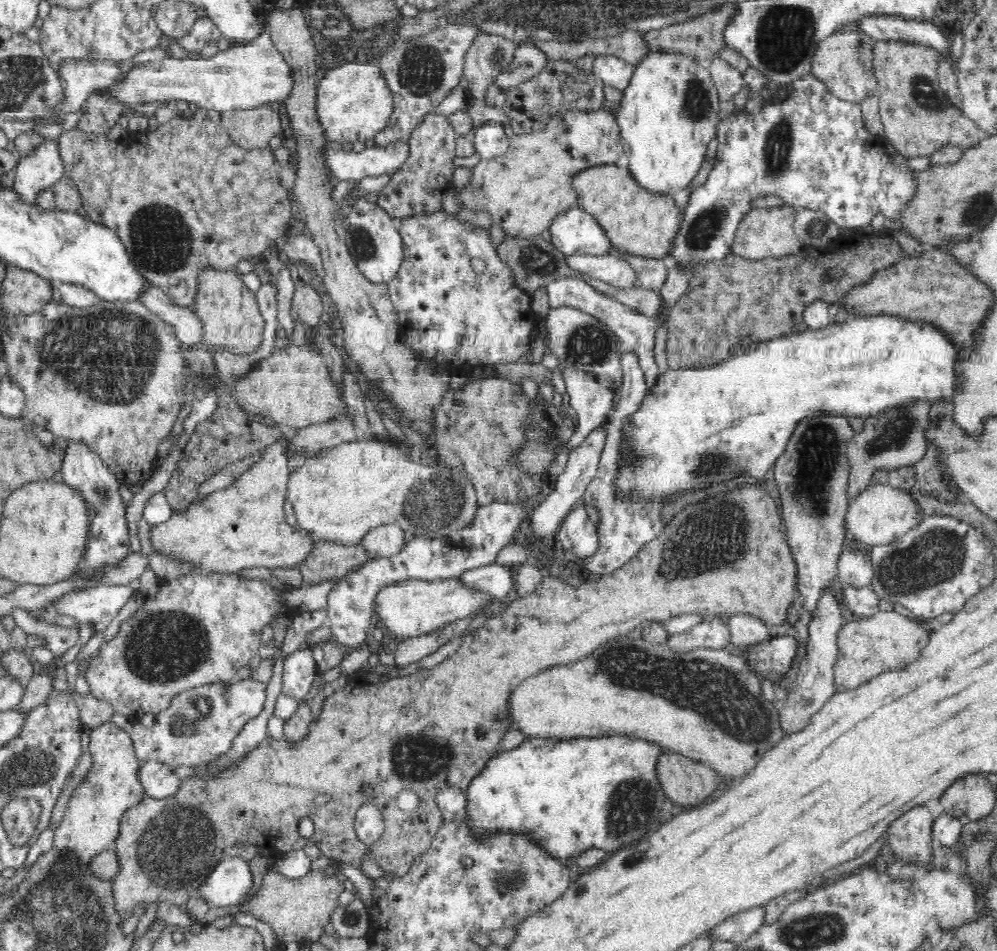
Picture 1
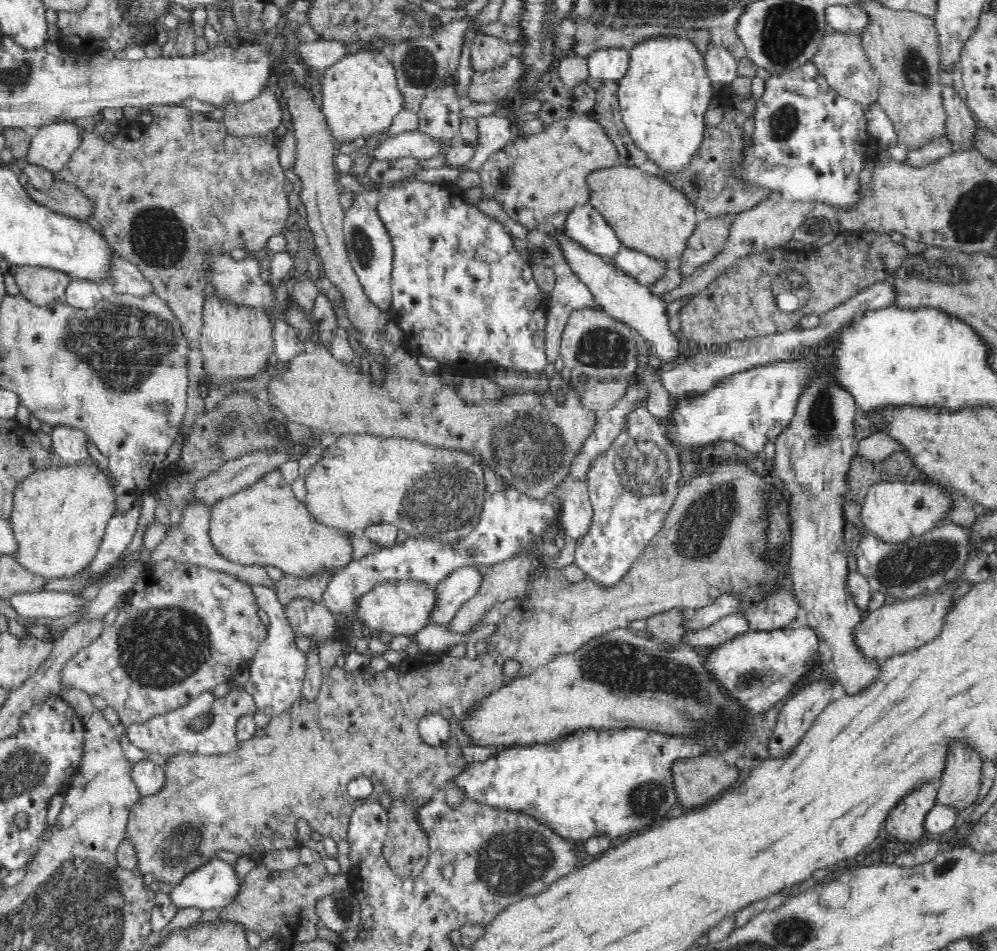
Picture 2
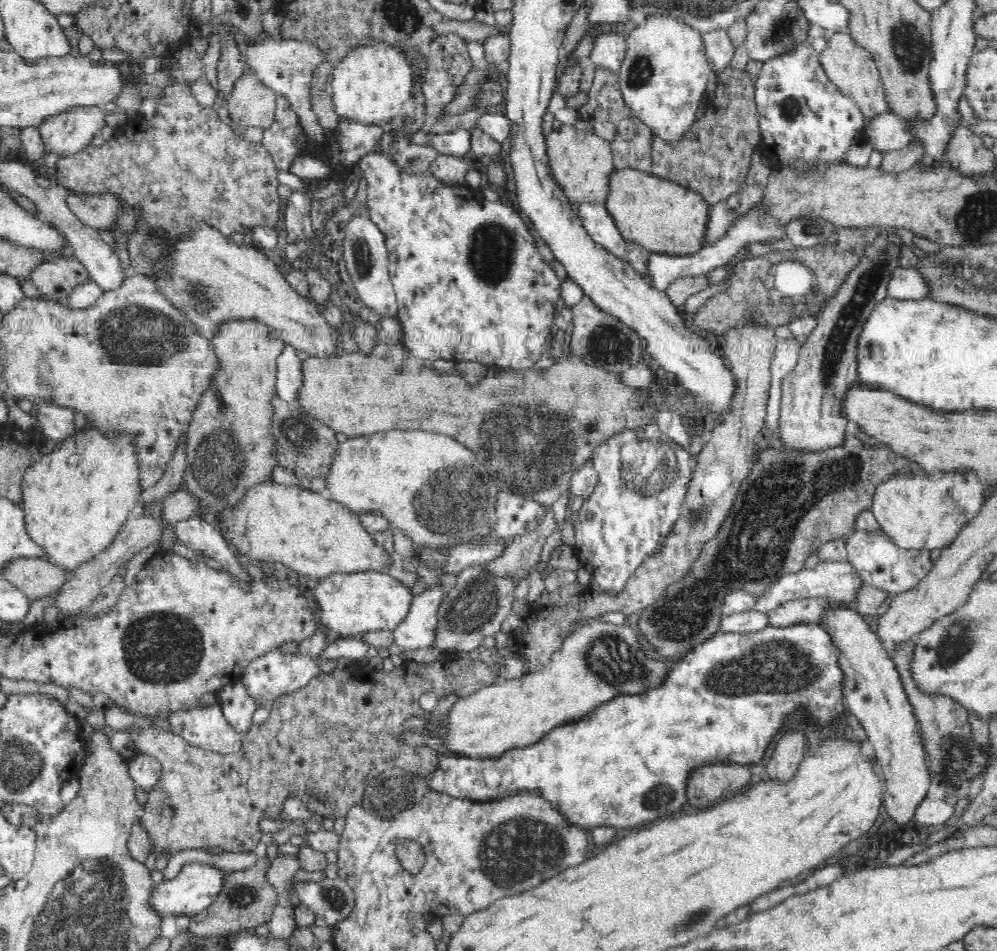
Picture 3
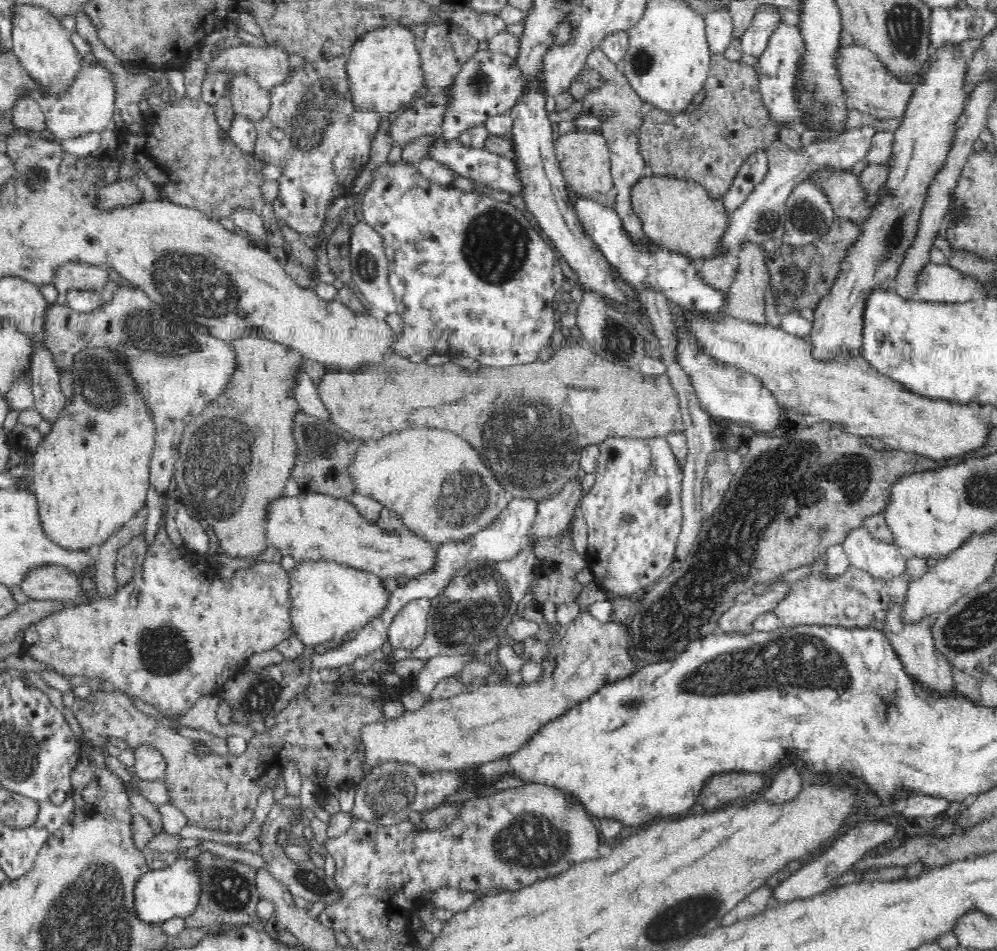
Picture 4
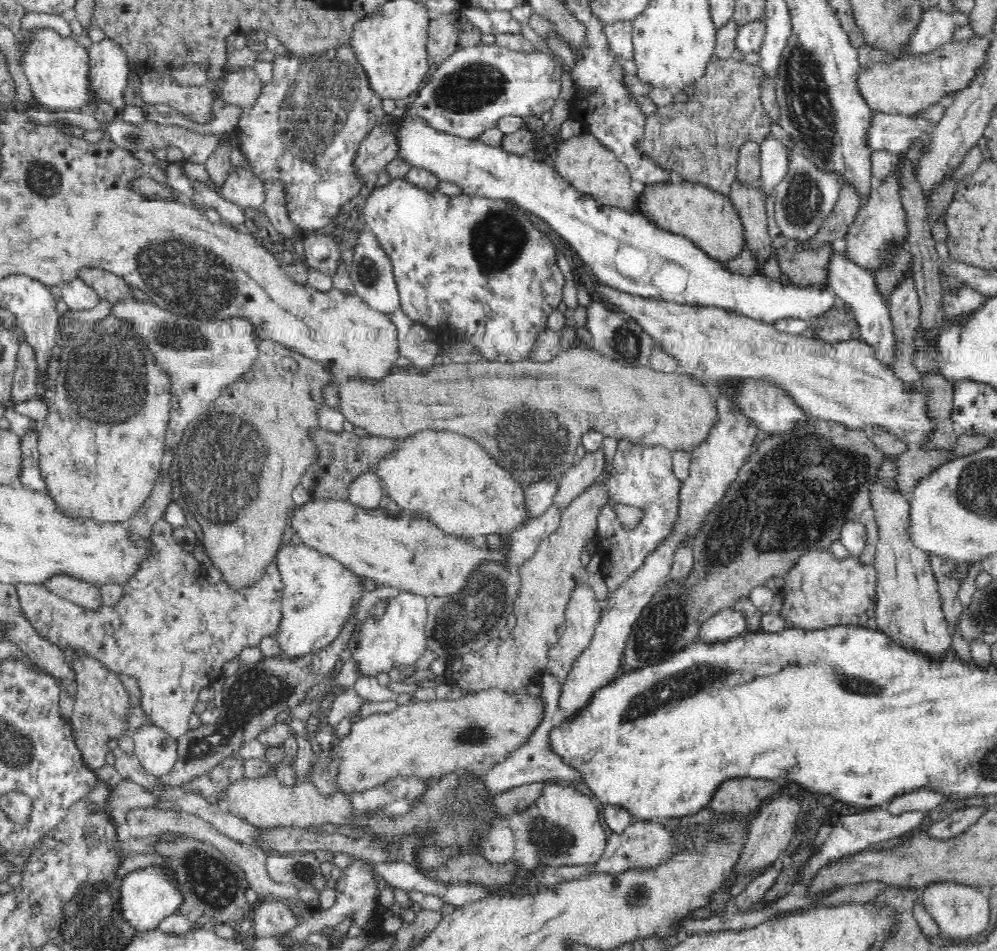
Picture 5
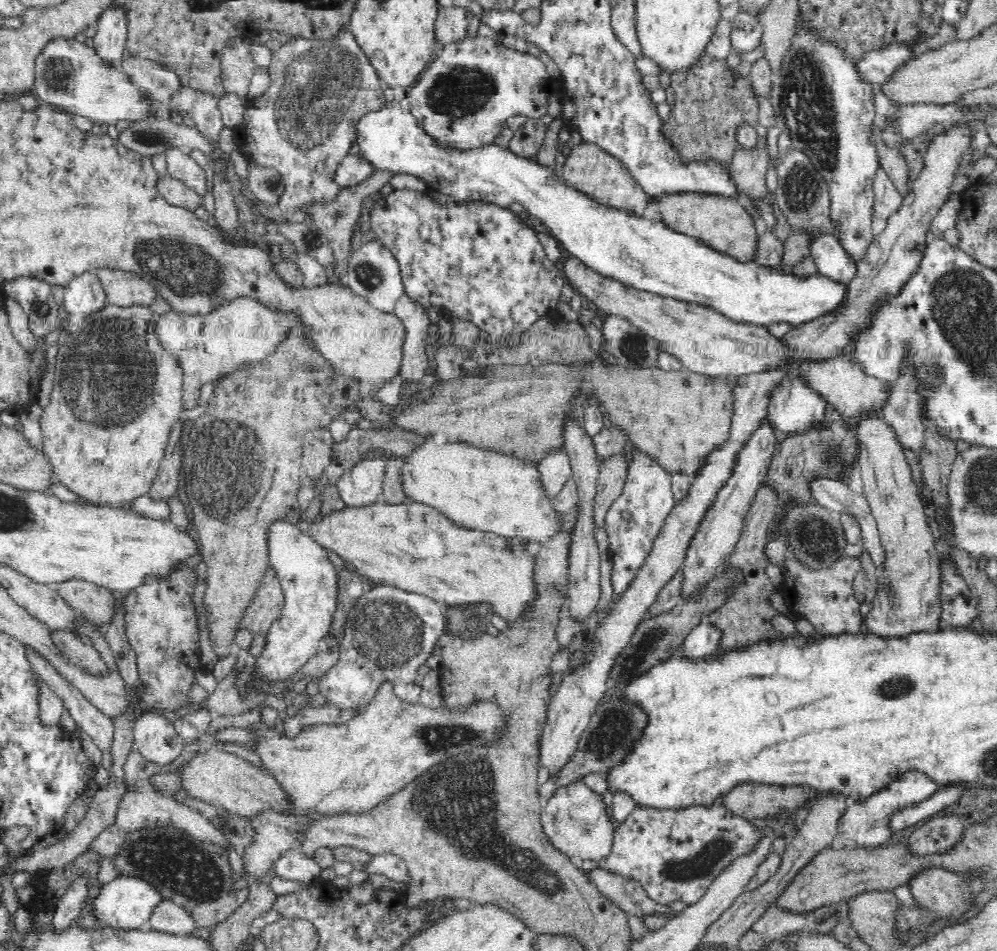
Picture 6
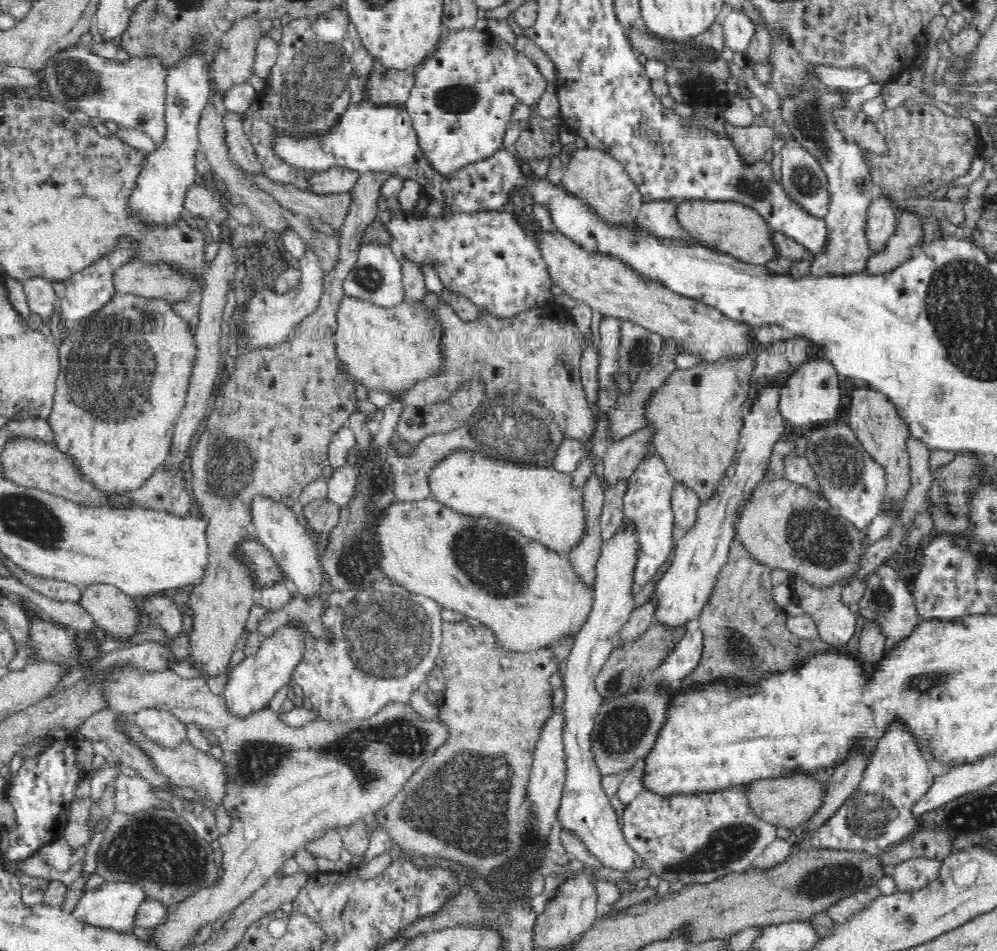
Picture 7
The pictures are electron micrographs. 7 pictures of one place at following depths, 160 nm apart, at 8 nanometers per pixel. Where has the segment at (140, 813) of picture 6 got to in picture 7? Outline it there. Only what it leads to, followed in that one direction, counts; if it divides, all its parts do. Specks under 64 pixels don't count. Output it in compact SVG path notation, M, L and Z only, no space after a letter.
M123 775L113 784L115 810L119 813L132 814L148 811L150 808L170 808L171 803L158 797L146 778L141 775Z

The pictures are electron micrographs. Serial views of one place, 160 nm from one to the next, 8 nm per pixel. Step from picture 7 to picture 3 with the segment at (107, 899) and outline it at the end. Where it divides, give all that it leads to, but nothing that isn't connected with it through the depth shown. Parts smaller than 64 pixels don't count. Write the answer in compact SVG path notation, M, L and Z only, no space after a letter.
M199 863L184 864L182 870L178 872L178 876L174 876L170 880L162 880L154 886L150 891L148 905L162 919L168 916L192 918L213 904L220 888L222 888L222 871L220 869Z

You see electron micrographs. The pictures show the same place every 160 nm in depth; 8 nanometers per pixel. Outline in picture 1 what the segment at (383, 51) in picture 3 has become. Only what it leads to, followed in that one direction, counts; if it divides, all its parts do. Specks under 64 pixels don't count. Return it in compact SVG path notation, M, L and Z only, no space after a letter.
M352 57L351 62L339 64L321 74L317 86L316 111L322 127L326 129L326 137L331 144L349 148L356 141L365 142L384 130L394 110L394 97L382 74L382 69L374 63L362 58Z

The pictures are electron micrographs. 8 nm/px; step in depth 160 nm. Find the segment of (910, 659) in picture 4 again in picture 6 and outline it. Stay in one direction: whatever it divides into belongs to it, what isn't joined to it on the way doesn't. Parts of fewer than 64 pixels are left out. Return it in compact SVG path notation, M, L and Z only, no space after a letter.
M877 413L865 415L856 420L854 432L857 440L857 462L860 465L863 491L872 514L876 519L880 531L882 545L886 548L886 570L877 572L877 594L873 600L873 606L863 617L863 632L876 637L897 637L908 635L911 632L937 631L942 625L939 605L940 569L938 550L934 547L936 542L926 517L924 516L924 499L913 481L910 464L906 460L904 448L895 429Z

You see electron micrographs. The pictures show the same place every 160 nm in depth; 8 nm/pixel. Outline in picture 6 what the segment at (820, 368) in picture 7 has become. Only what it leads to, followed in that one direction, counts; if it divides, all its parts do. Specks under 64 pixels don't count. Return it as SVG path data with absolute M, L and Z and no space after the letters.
M789 376L772 392L766 418L776 431L798 434L816 428L814 424L826 416L826 406L827 400L811 388L807 376Z

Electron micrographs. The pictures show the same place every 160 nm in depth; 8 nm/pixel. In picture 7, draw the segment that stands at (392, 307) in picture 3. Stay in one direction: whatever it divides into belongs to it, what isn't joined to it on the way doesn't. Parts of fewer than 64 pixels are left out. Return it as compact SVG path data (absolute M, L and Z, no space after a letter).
M362 244L357 261L343 282L345 298L356 298L373 302L383 307L400 304L404 299L403 268L400 257L384 244Z

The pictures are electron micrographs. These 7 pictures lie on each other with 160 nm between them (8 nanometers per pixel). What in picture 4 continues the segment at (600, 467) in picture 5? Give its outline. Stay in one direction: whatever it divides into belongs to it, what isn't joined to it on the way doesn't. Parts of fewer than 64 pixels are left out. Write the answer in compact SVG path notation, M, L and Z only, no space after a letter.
M574 475L566 481L551 497L538 504L538 516L532 526L531 534L538 538L557 535L567 526L584 497L582 478Z

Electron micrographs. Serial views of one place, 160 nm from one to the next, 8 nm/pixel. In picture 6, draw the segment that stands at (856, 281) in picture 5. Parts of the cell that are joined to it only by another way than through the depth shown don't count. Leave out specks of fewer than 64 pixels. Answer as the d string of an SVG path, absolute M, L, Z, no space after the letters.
M822 228L796 231L807 234L809 254L814 258L818 273L836 281L849 283L852 280L856 263L849 259L834 233L822 231Z

